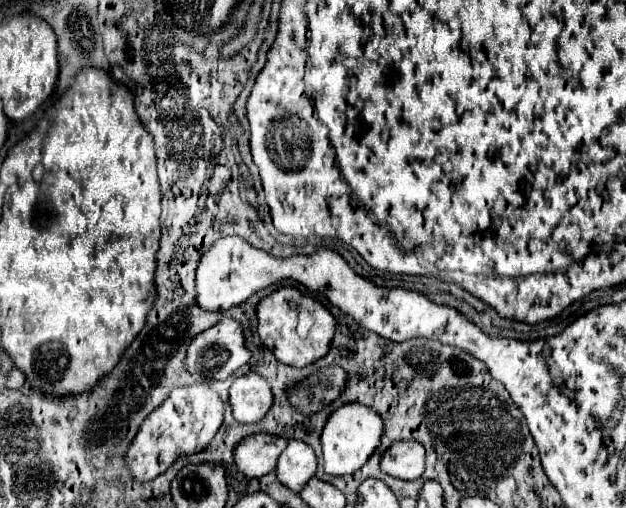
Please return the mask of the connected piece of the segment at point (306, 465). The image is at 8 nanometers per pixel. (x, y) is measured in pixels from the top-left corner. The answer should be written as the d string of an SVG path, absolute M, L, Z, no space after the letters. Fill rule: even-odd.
M289 440L283 454L279 456L275 474L283 486L287 486L293 492L301 492L301 488L307 484L307 480L315 474L315 462L313 462L313 450L301 440Z

